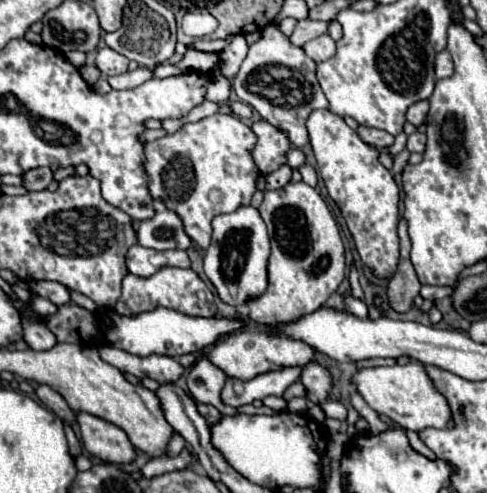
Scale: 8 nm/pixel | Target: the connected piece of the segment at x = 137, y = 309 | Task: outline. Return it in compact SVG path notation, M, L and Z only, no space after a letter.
M170 266L160 268L150 278L140 278L140 276L128 274L122 280L122 296L116 302L114 310L122 316L128 316L128 314L140 314L146 310L154 310L160 306L178 310L178 312L188 314L188 316L214 316L216 314L214 294L198 278L198 274L192 268L170 268Z

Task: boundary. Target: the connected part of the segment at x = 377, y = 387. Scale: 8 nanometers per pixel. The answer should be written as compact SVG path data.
M410 362L406 366L394 364L394 366L380 366L380 368L360 368L352 376L352 384L356 386L356 392L366 400L366 404L376 410L378 414L388 416L390 420L398 422L400 426L420 432L424 428L450 428L452 426L452 414L448 408L448 402L442 394L436 392L432 386L424 366L420 362Z

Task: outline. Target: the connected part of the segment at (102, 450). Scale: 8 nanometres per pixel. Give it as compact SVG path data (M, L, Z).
M78 412L76 420L80 426L82 444L90 456L118 466L136 460L136 450L122 428L86 412Z

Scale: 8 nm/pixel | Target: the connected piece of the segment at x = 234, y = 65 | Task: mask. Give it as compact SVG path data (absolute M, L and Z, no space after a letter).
M242 34L236 36L236 38L232 40L232 44L226 46L226 48L220 52L220 70L222 70L222 74L224 74L226 78L230 78L230 80L234 78L234 74L238 72L240 64L242 64L244 58L246 58L246 52L248 52L248 44L246 44L246 40L244 40Z

